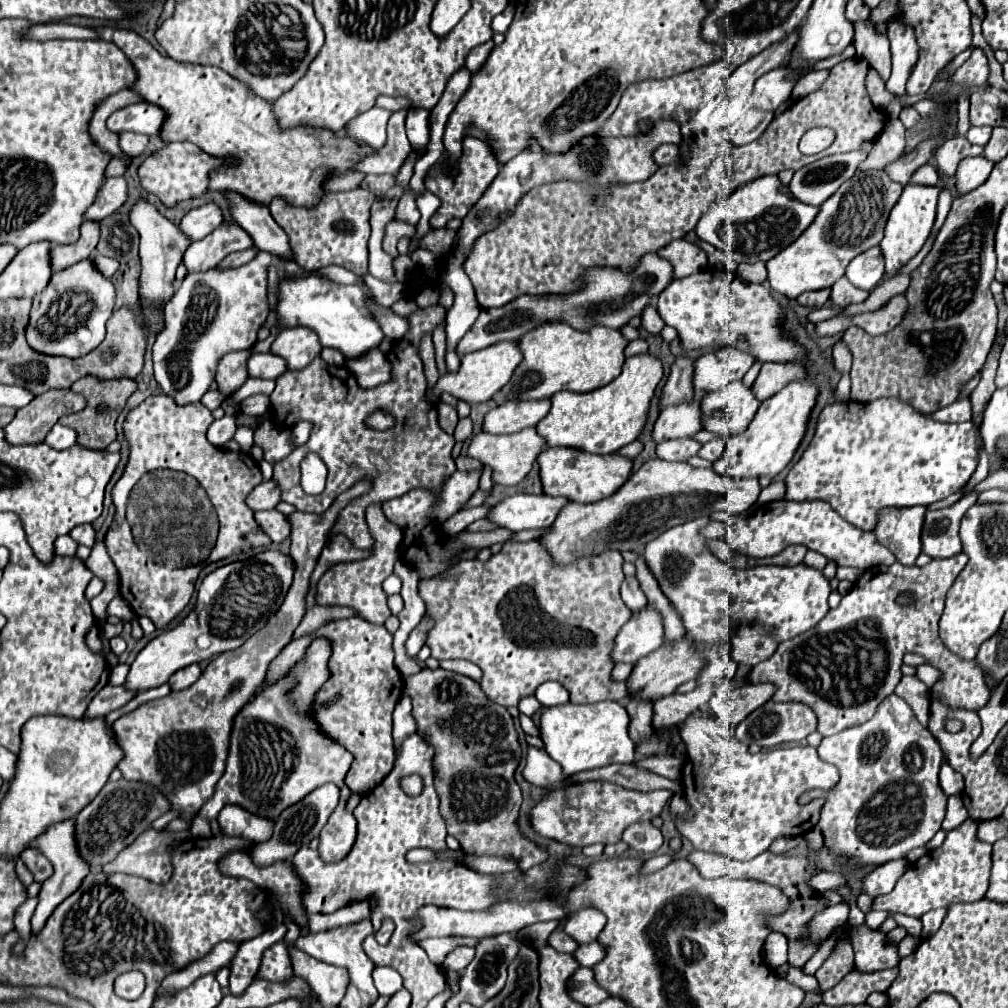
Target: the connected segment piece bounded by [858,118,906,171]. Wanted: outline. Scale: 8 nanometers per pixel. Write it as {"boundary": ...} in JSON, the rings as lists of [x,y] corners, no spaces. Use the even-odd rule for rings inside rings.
{"boundary":[[[890,118],[874,144],[870,156],[858,167],[859,170],[883,169],[888,162],[900,158],[904,154],[904,124],[898,118]]]}

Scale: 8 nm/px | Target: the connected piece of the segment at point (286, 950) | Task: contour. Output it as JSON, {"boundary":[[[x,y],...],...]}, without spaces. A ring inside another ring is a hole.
{"boundary":[[[280,940],[278,944],[270,946],[264,952],[258,976],[266,980],[276,980],[276,982],[288,982],[294,978],[292,970],[292,960],[290,960],[290,946],[286,940]]]}

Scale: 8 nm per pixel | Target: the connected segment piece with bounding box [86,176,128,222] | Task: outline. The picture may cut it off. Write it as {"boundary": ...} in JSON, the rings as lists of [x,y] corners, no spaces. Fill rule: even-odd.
{"boundary":[[[122,176],[108,178],[102,188],[98,190],[98,196],[94,204],[86,210],[86,220],[102,220],[110,214],[114,214],[124,202],[126,202],[126,180]]]}

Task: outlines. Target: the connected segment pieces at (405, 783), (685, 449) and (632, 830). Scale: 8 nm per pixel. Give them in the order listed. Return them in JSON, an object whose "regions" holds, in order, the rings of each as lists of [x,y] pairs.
{"regions":[[[[414,774],[411,777],[407,777],[407,779],[401,780],[400,784],[402,786],[402,789],[409,796],[418,796],[418,794],[422,792],[422,778],[420,778],[418,775]]],[[[692,438],[684,440],[668,440],[656,446],[656,456],[666,462],[688,462],[688,458],[696,456],[700,450],[700,444]]],[[[638,822],[638,824],[632,824],[624,830],[624,836],[622,840],[638,850],[638,852],[658,852],[658,848],[662,846],[664,838],[662,838],[662,832],[659,828],[654,828],[650,822]]]]}

